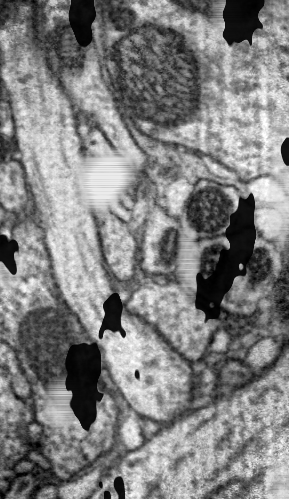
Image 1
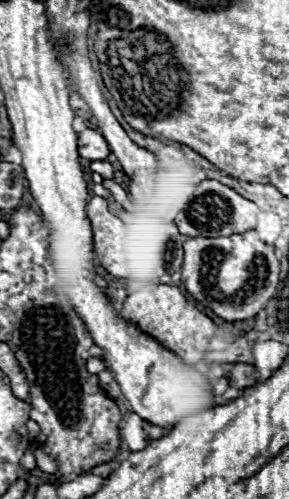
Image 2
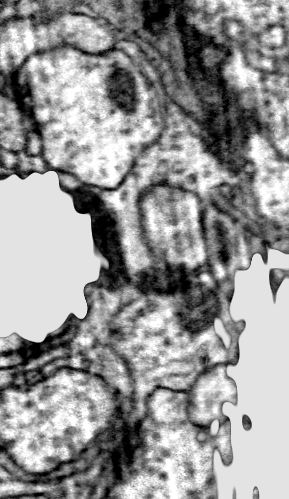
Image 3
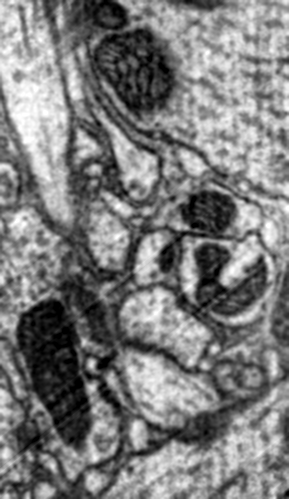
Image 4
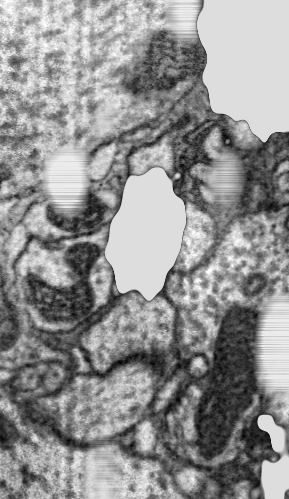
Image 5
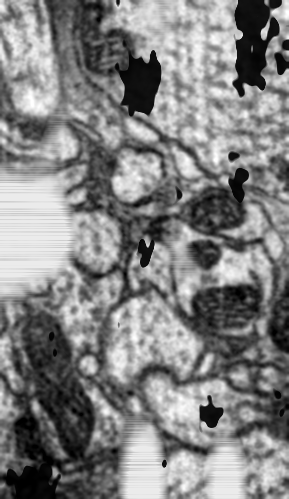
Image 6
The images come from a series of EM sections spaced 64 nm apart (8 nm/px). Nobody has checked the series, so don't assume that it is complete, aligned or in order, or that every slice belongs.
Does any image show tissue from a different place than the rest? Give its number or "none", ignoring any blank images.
3

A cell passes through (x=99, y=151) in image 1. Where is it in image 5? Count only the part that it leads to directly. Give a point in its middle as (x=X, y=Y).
(x=213, y=145)

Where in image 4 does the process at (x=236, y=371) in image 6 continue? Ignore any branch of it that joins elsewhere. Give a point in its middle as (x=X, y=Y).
(x=227, y=380)

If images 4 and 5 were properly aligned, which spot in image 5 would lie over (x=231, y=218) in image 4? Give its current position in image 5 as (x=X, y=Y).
(x=57, y=218)

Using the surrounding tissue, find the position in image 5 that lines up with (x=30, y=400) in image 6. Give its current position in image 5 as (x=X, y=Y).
(x=258, y=400)

